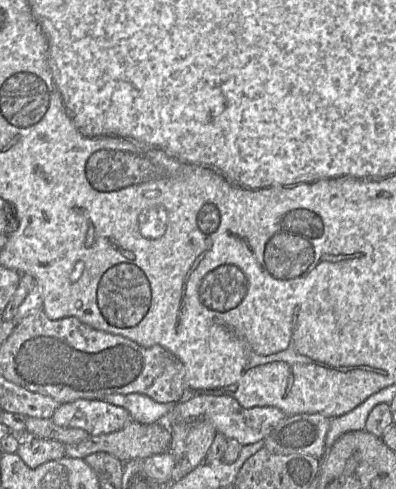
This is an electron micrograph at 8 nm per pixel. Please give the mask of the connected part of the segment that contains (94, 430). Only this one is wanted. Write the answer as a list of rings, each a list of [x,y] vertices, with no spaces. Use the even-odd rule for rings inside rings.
[[[78,399],[60,404],[51,420],[58,426],[80,428],[97,436],[121,430],[132,418],[126,409],[103,400]]]

